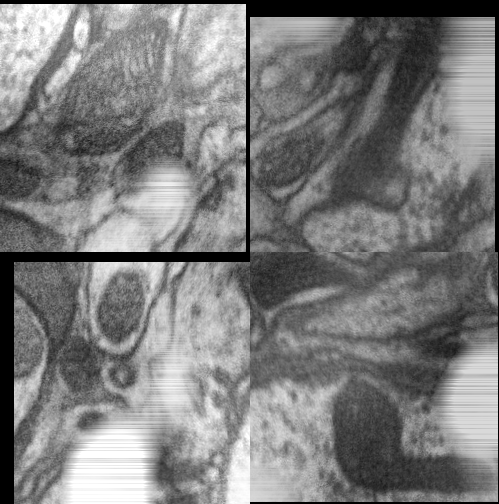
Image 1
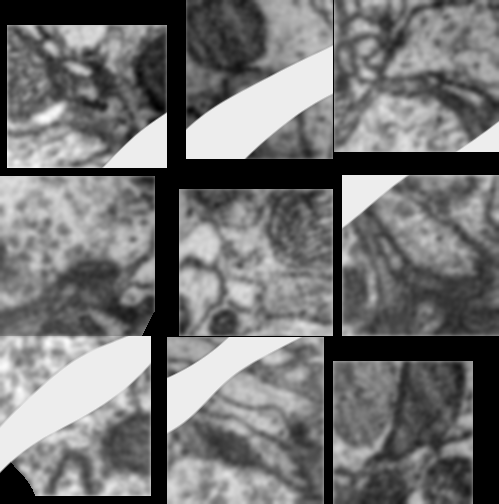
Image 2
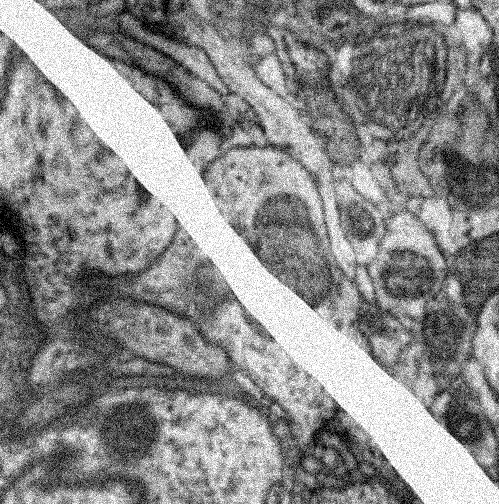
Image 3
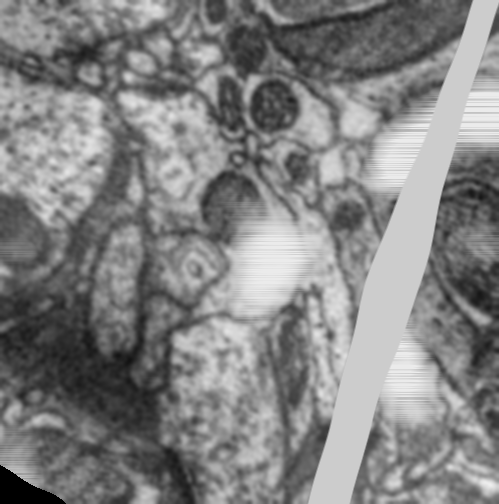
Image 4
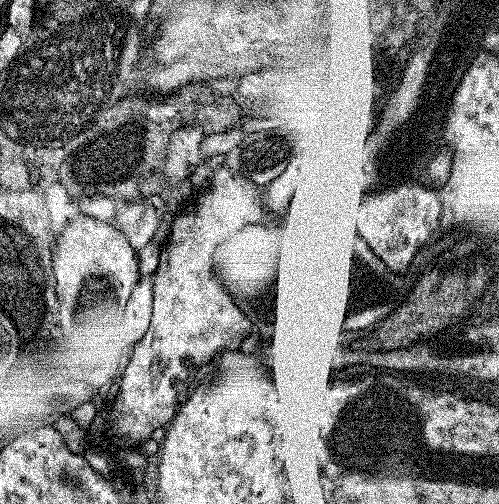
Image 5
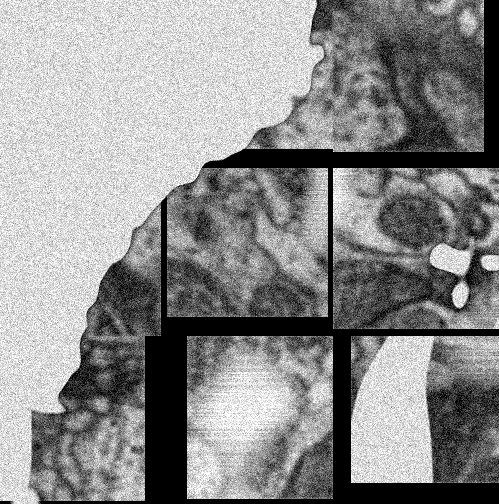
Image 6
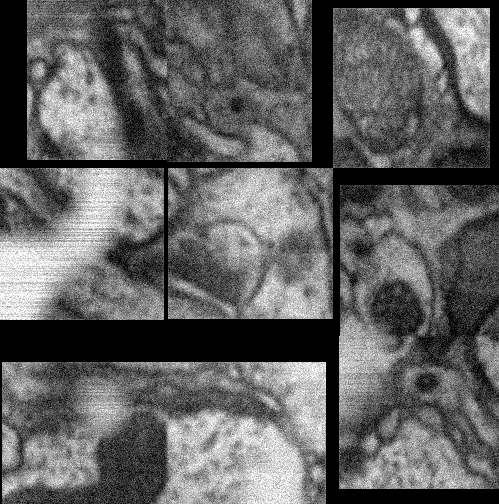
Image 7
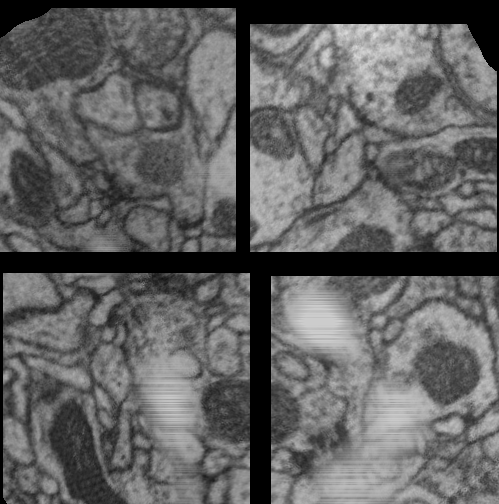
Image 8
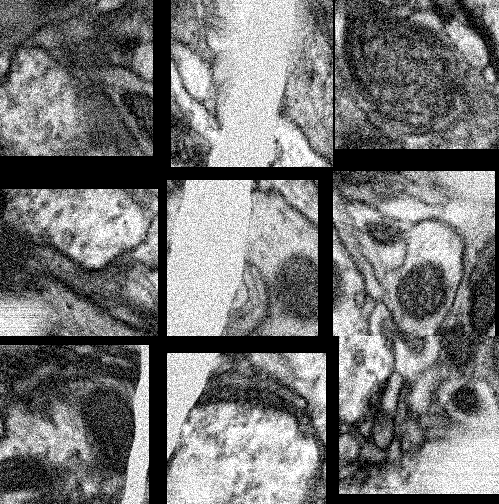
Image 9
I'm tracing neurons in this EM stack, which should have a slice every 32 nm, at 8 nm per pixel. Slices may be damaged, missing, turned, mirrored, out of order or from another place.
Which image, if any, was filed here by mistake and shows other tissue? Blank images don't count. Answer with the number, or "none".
8

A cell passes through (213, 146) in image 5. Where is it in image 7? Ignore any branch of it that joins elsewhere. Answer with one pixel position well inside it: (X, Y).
(224, 146)

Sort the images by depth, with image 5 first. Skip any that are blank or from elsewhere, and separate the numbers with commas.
5, 1, 7, 6, 9, 4, 2, 3

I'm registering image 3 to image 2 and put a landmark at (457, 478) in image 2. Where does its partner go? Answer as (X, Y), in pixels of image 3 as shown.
(406, 268)

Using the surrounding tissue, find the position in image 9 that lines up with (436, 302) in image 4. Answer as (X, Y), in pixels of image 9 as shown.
(325, 94)

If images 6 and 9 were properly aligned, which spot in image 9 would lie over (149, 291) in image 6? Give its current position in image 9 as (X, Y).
(89, 139)

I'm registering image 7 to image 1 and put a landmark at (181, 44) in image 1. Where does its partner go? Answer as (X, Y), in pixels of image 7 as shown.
(291, 32)

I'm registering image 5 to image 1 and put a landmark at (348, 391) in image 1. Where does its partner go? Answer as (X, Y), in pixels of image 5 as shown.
(366, 391)

